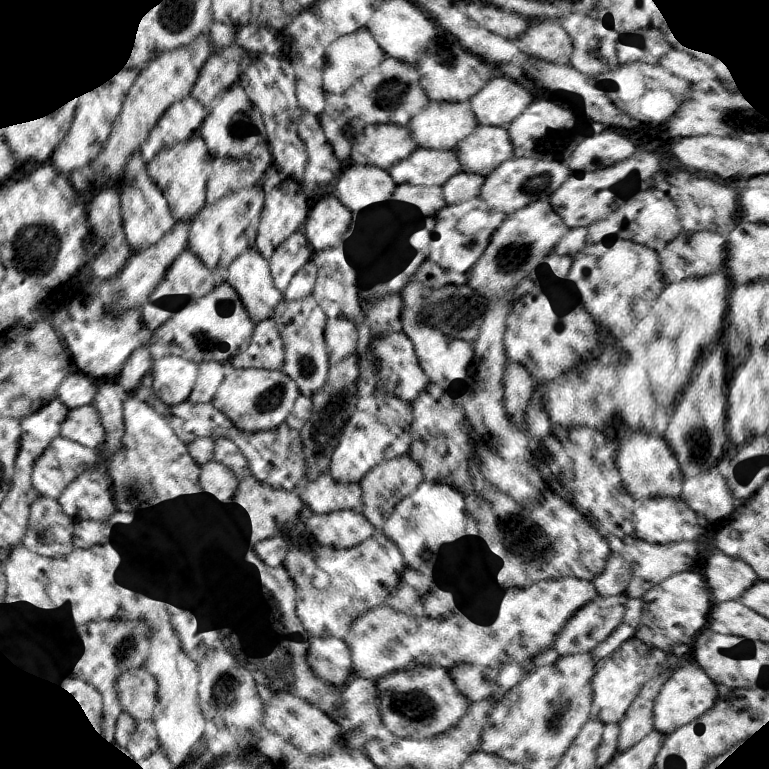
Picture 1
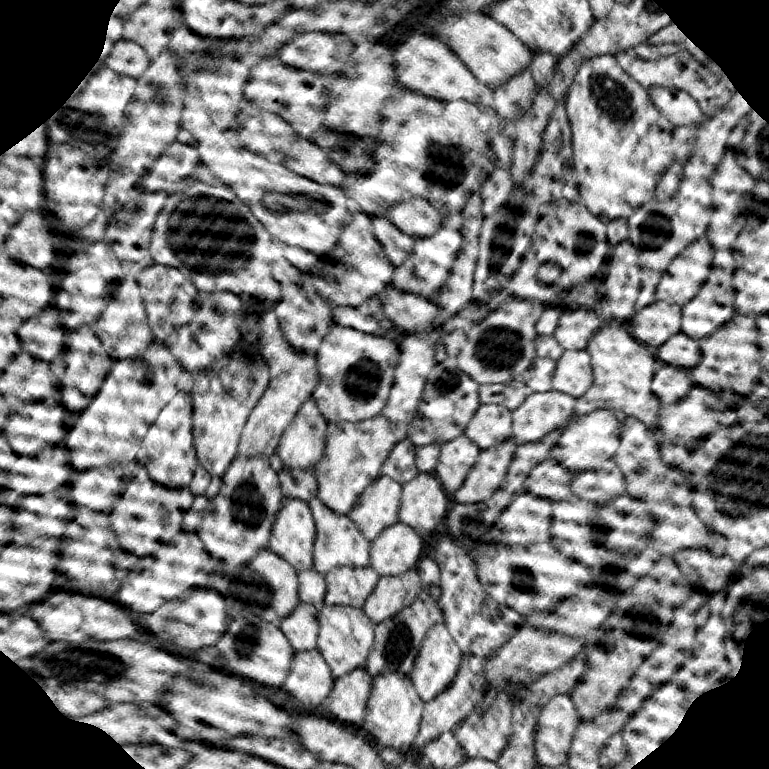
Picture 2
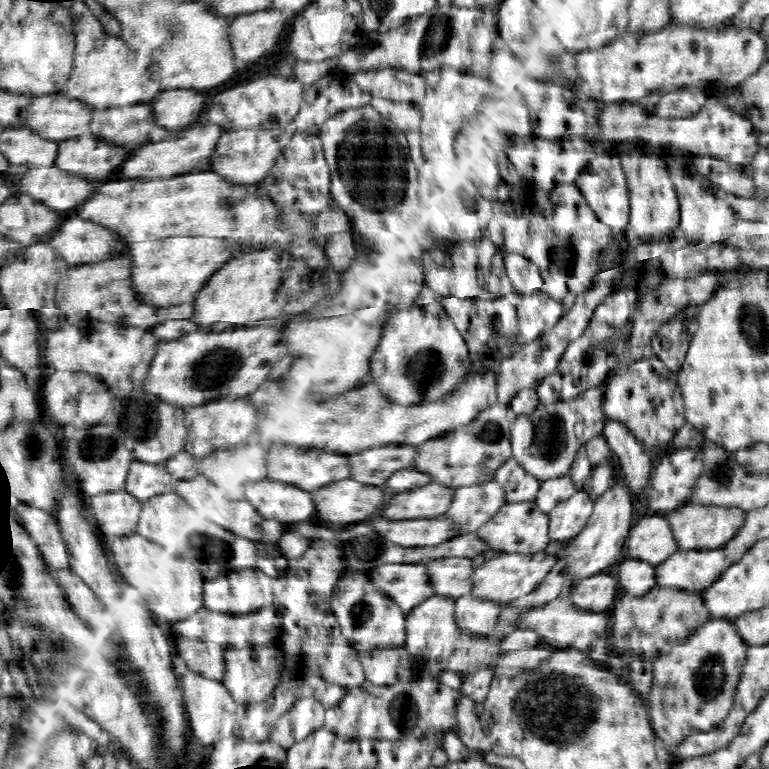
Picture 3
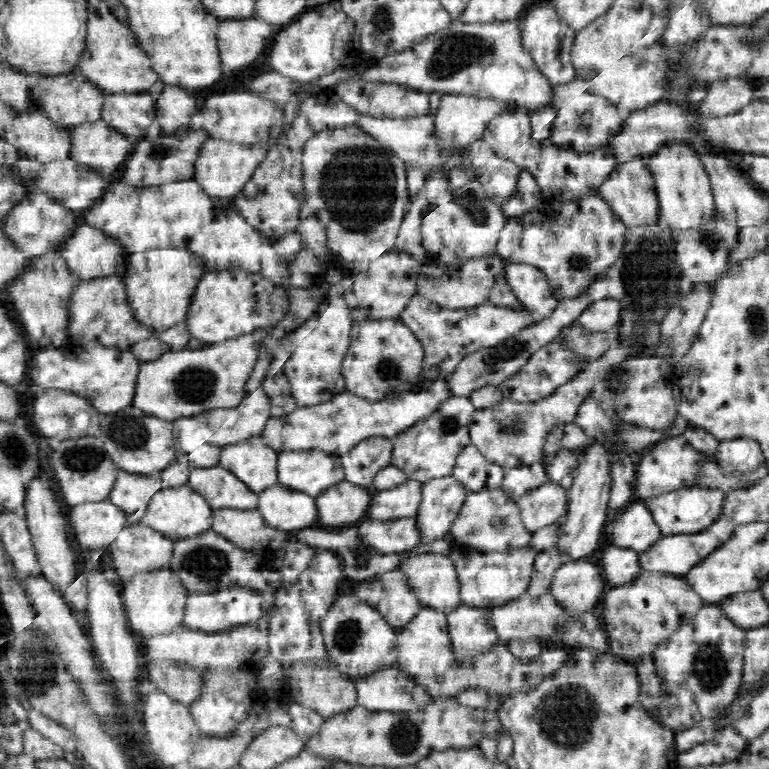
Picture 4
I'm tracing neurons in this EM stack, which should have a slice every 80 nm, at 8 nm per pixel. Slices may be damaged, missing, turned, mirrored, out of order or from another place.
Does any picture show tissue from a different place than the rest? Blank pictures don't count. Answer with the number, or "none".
none

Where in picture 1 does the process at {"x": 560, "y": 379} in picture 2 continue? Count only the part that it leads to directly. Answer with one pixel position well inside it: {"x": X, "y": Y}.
{"x": 175, "y": 378}

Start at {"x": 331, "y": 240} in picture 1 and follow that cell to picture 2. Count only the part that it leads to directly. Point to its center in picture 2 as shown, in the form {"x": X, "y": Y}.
{"x": 423, "y": 502}

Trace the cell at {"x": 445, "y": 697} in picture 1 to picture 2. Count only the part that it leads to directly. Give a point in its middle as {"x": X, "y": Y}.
{"x": 323, "y": 51}

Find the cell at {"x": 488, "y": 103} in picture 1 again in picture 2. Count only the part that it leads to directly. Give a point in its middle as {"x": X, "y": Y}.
{"x": 310, "y": 679}

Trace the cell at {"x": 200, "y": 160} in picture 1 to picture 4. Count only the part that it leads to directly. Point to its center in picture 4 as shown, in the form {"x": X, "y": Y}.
{"x": 426, "y": 651}

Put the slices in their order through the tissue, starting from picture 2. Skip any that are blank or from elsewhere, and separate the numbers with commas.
2, 3, 4, 1

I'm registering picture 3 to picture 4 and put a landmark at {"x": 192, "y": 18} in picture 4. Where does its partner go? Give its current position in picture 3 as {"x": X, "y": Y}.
{"x": 199, "y": 22}

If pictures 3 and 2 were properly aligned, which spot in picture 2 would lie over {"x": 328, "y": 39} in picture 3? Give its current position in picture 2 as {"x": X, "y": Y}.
{"x": 87, "y": 196}

